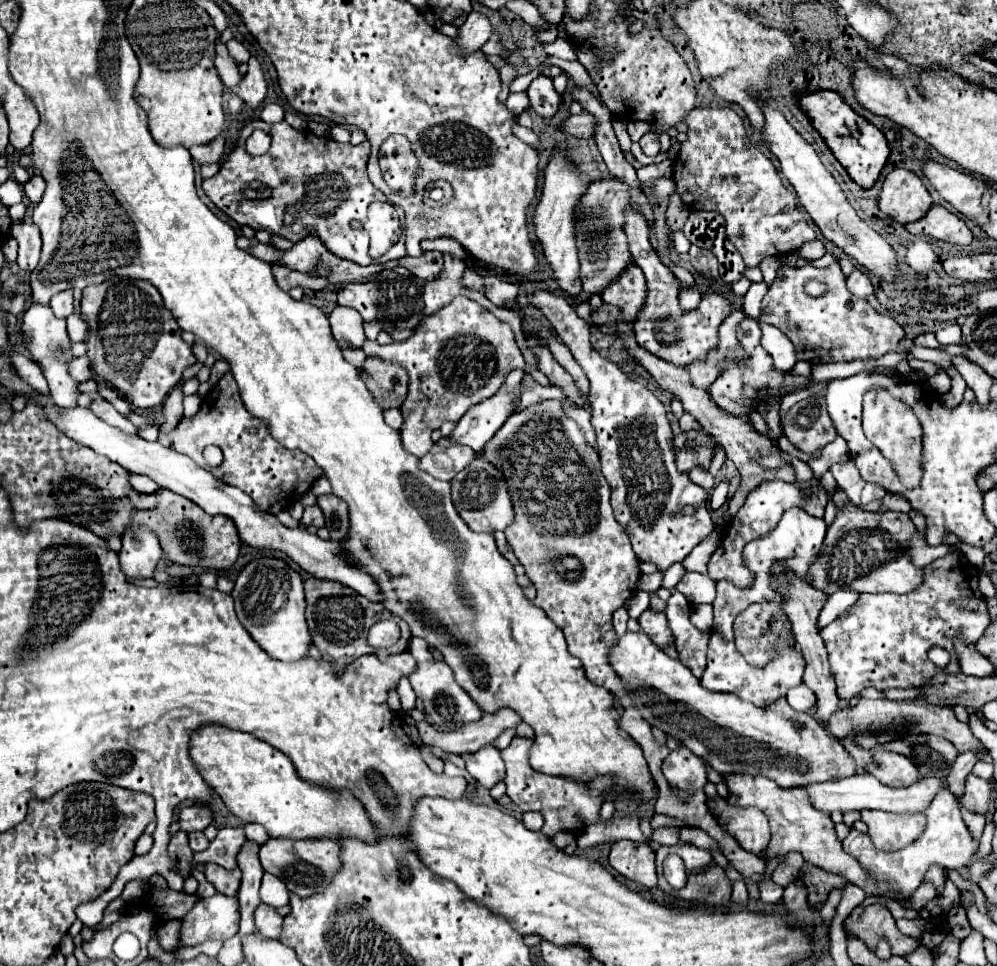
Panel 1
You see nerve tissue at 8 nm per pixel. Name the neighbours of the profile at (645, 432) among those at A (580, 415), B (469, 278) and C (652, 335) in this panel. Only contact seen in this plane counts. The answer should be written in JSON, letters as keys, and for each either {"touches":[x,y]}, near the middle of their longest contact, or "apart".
{"A":{"touches":[593,428]},"B":{"touches":[476,272]},"C":"apart"}

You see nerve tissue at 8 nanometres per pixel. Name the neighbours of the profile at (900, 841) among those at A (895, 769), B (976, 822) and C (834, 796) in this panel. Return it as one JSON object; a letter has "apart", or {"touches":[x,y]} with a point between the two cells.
{"A":"apart","B":"apart","C":{"touches":[892,812]}}

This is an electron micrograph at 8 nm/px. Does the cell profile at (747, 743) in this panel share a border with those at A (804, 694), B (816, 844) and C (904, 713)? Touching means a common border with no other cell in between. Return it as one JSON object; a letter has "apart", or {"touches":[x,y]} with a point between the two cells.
{"A":{"touches":[793,707]},"B":{"touches":[763,776]},"C":{"touches":[828,732]}}

